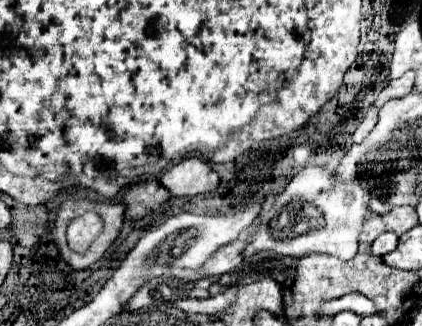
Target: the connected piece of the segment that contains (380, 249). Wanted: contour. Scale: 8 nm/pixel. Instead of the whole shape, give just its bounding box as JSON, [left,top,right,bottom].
[372,233,398,257]

